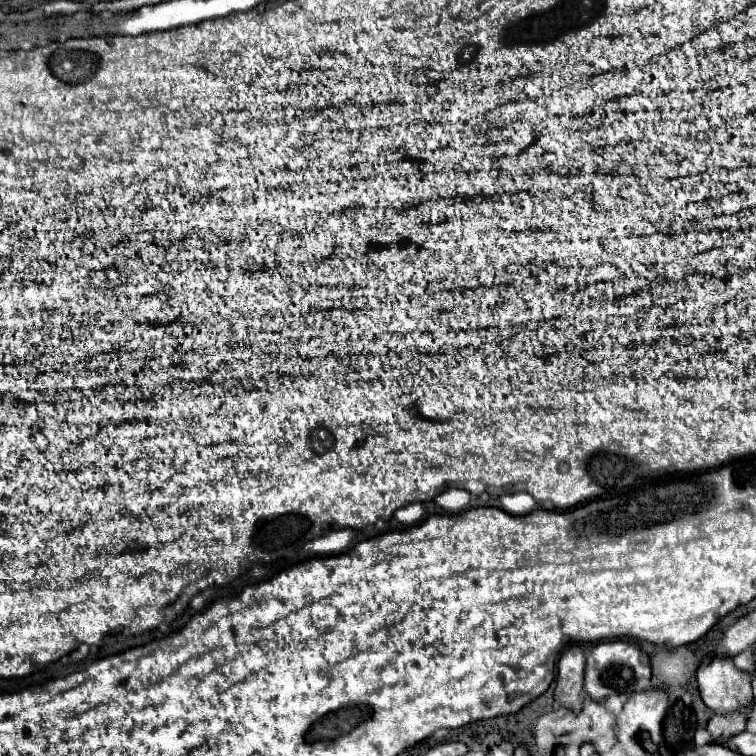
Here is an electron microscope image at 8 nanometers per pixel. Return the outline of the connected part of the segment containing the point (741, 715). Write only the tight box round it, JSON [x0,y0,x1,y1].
[707,711,749,741]

